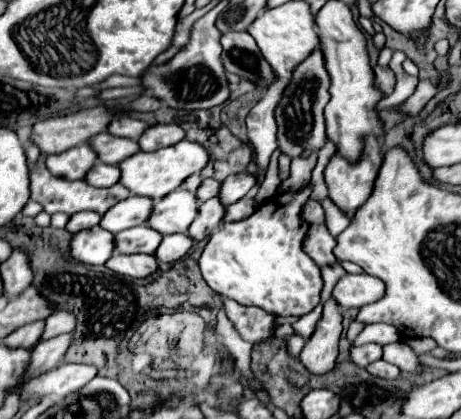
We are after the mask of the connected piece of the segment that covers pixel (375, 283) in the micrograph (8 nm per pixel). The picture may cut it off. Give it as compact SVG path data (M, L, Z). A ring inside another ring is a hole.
M360 273L360 275L344 275L334 291L332 297L342 309L362 307L372 301L378 301L384 295L384 283L372 275Z

